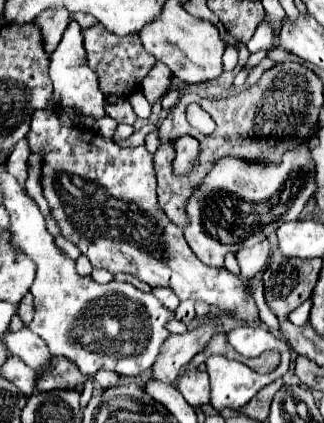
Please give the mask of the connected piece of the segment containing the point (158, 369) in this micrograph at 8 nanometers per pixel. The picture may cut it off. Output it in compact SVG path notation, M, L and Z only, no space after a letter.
M206 318L186 334L172 334L162 346L156 364L152 366L152 378L162 380L166 384L174 384L184 364L188 364L208 344L208 340L216 334L216 328L218 320Z

